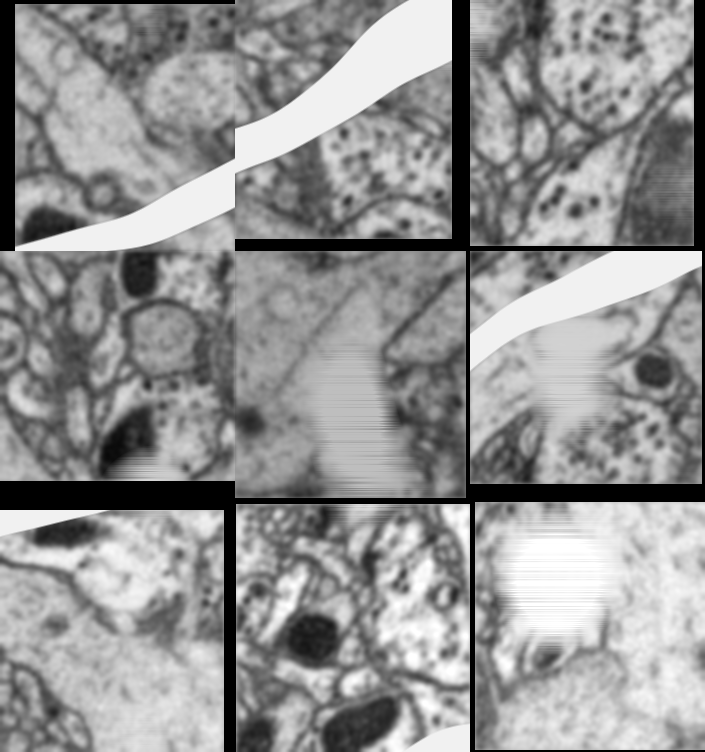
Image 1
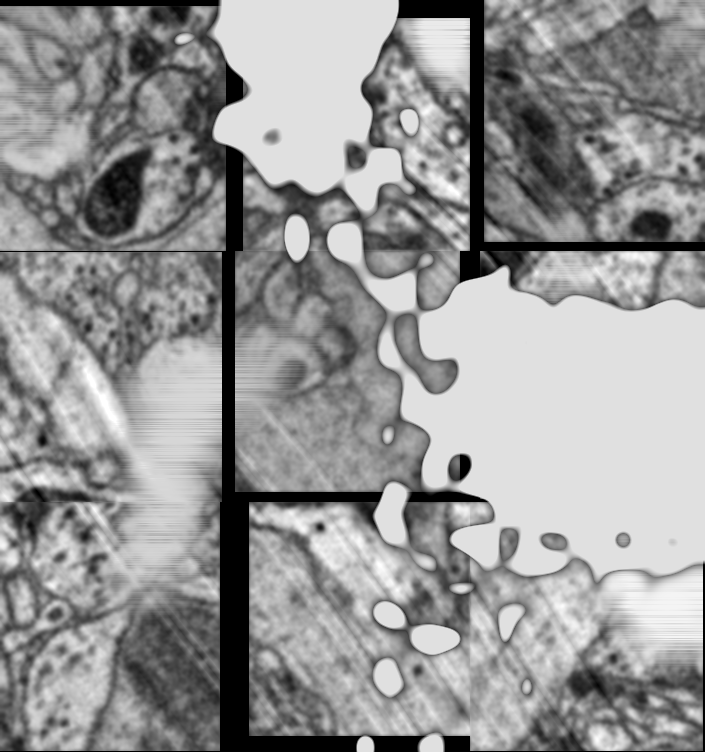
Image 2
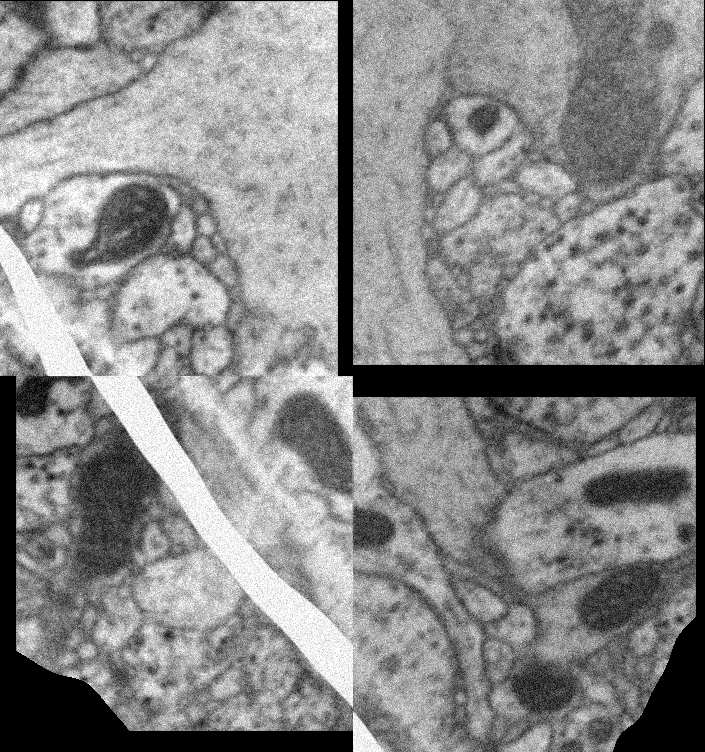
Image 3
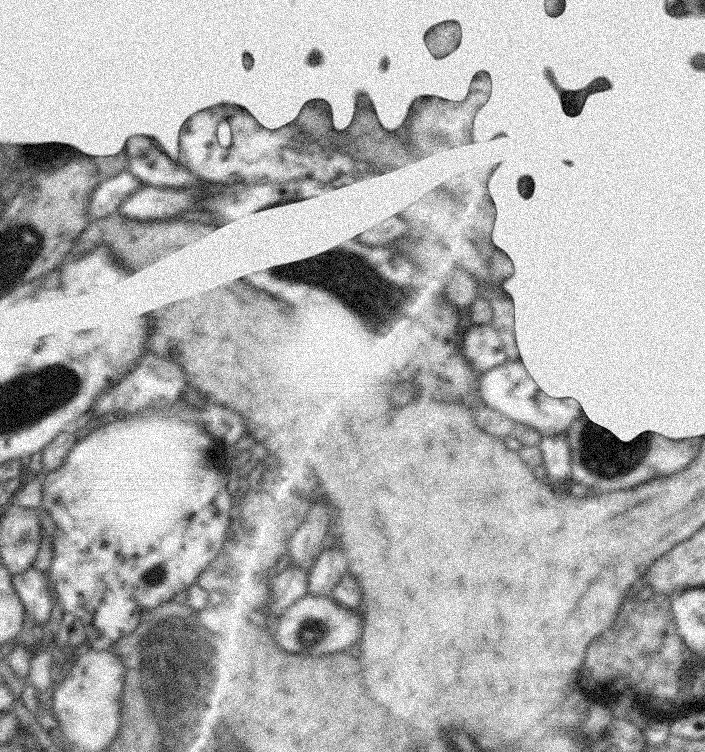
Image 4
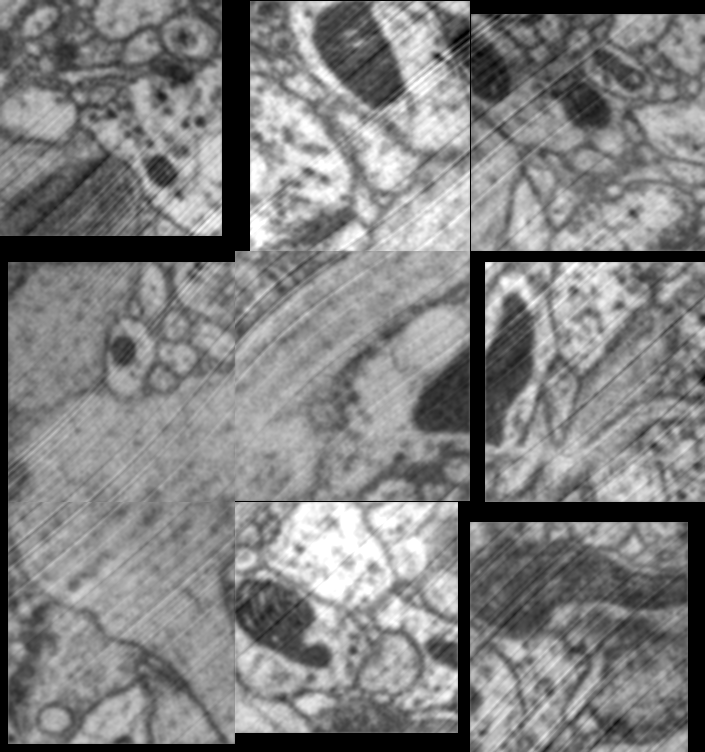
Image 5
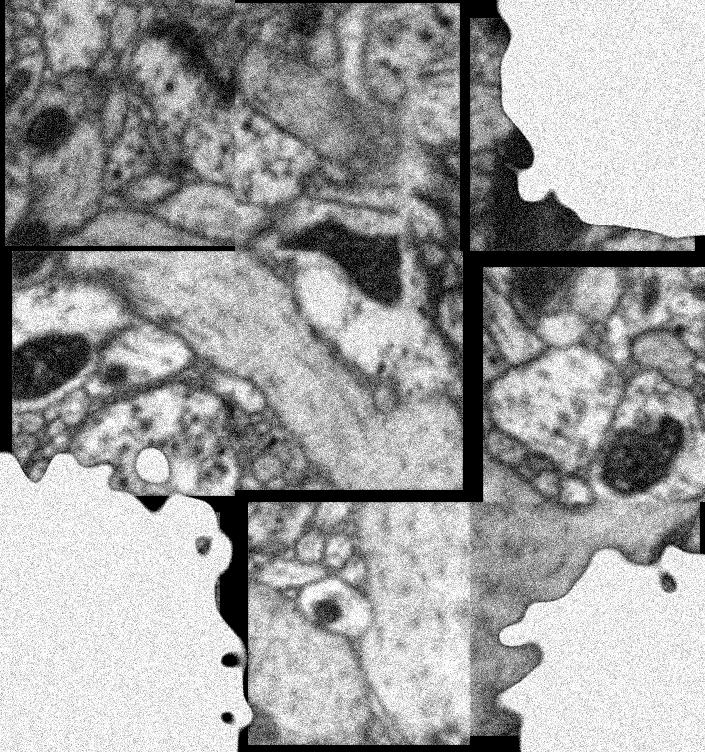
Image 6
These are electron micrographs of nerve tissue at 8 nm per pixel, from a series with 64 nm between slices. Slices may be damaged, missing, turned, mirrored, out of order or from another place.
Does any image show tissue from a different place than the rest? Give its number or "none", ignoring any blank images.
none

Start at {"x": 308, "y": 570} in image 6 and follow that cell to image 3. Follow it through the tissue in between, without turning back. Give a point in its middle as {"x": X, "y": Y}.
{"x": 547, "y": 178}

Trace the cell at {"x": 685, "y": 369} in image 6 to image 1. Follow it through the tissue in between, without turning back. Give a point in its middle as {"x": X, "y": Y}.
{"x": 165, "y": 340}

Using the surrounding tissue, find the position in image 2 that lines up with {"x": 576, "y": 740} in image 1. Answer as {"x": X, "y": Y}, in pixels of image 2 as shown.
{"x": 322, "y": 470}

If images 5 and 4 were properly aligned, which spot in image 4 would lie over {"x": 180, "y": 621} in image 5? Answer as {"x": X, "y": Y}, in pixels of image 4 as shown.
{"x": 609, "y": 550}

